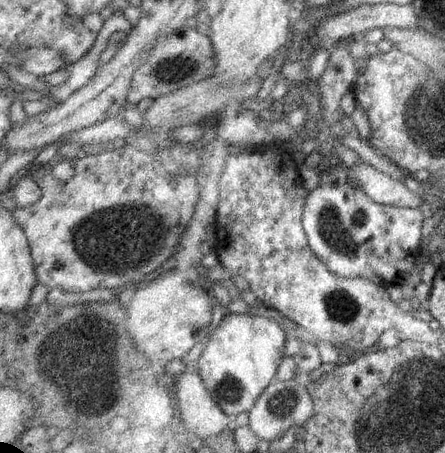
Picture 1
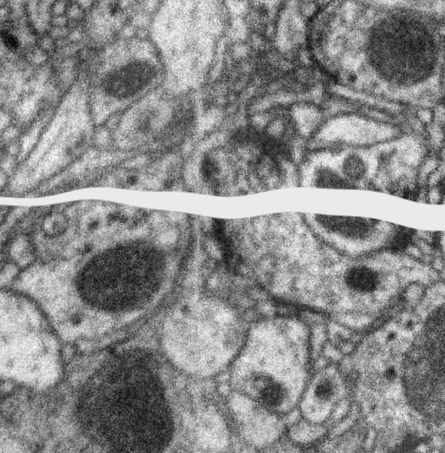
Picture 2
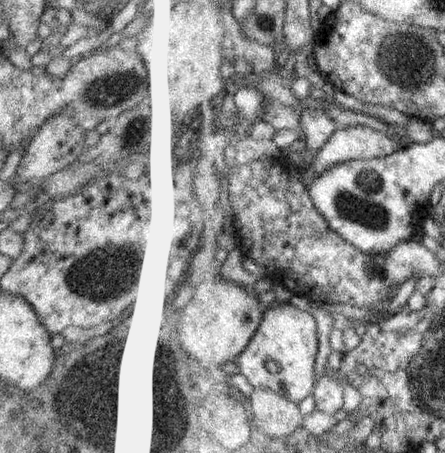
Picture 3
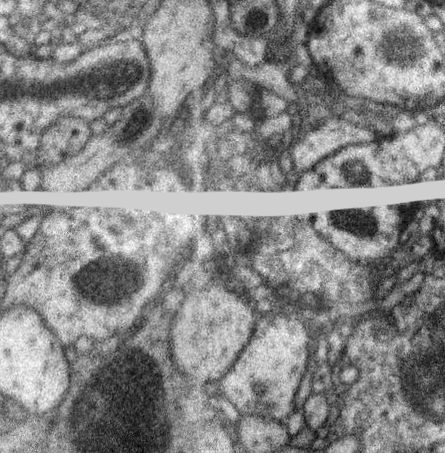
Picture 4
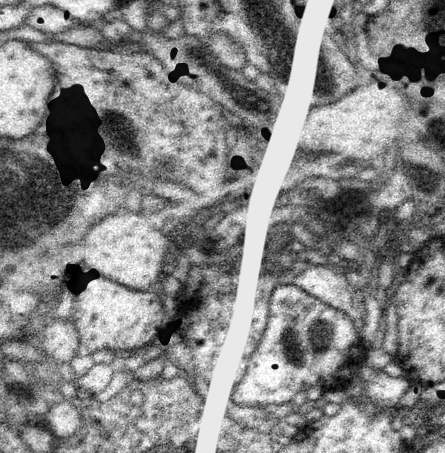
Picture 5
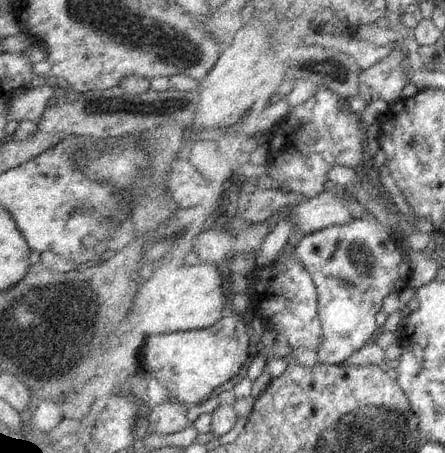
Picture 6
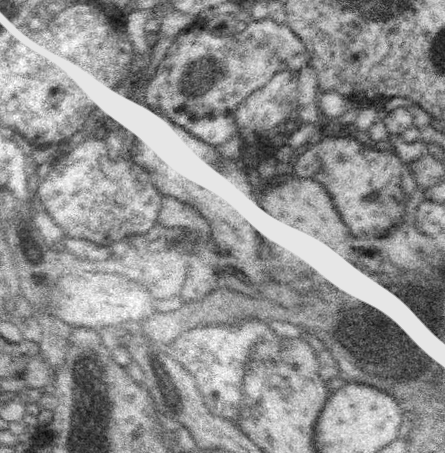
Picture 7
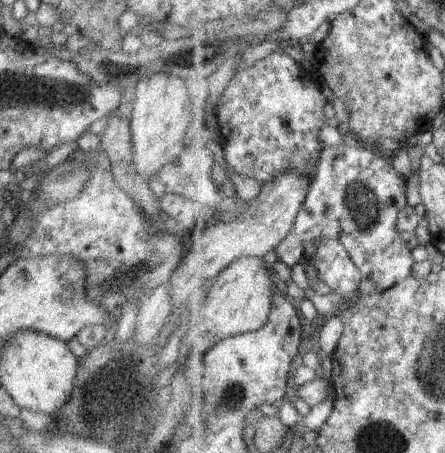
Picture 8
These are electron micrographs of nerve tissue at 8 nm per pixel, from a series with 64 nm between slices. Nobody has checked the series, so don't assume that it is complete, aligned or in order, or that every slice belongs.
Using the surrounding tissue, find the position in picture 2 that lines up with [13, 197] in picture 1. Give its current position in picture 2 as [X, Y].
[13, 264]

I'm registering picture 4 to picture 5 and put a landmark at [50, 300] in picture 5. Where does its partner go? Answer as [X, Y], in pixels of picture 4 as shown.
[224, 435]

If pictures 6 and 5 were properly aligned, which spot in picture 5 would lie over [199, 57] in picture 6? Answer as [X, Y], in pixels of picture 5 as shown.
[320, 82]

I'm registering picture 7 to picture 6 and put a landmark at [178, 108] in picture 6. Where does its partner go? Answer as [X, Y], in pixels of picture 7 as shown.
[135, 330]

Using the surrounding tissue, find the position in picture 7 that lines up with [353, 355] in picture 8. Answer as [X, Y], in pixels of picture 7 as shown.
[361, 79]

